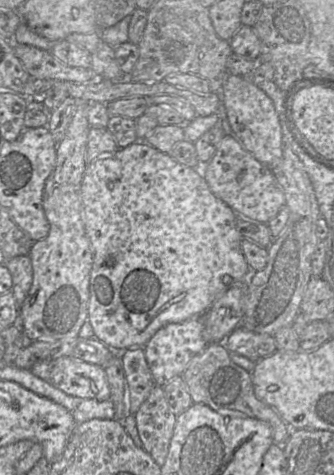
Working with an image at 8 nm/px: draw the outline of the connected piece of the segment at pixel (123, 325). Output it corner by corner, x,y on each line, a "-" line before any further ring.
137,141
89,162
79,187
84,226
93,253
87,321
93,328
94,337
110,349
123,351
134,347
143,348
160,328
169,323
182,322
200,315
230,286
236,282
246,281
252,274
241,249
244,238
237,227
237,214
211,191
200,169
182,165
167,153
159,151
144,141

